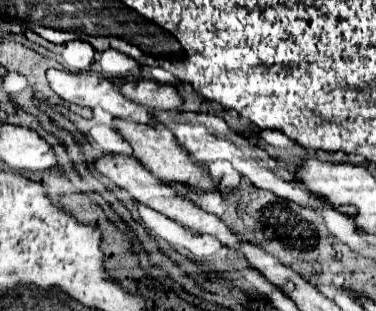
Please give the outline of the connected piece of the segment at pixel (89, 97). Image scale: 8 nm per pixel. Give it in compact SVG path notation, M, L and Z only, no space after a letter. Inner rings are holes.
M48 70L46 72L48 76L48 82L50 82L50 88L66 102L72 102L72 104L80 104L80 106L100 106L104 108L106 112L110 112L112 116L116 118L126 118L126 120L134 120L134 122L150 122L152 120L152 114L146 106L140 106L140 104L134 104L132 100L126 100L122 94L120 94L120 88L116 84L112 84L110 80L102 78L102 76L94 76L94 74L72 74L72 72L62 72L62 70Z

